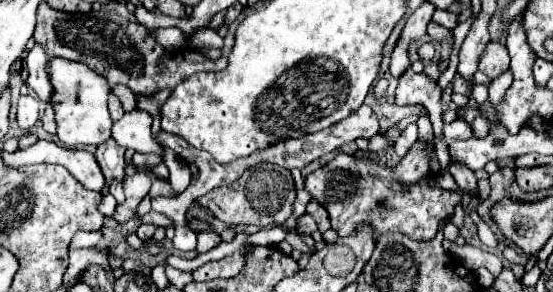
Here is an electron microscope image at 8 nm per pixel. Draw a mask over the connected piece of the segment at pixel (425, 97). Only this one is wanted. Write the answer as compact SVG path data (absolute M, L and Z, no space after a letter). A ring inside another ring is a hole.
M406 69L400 75L400 83L396 87L396 105L424 105L430 113L434 135L442 139L442 127L444 121L440 117L440 87L436 81L430 81L422 73L414 73L412 69Z

